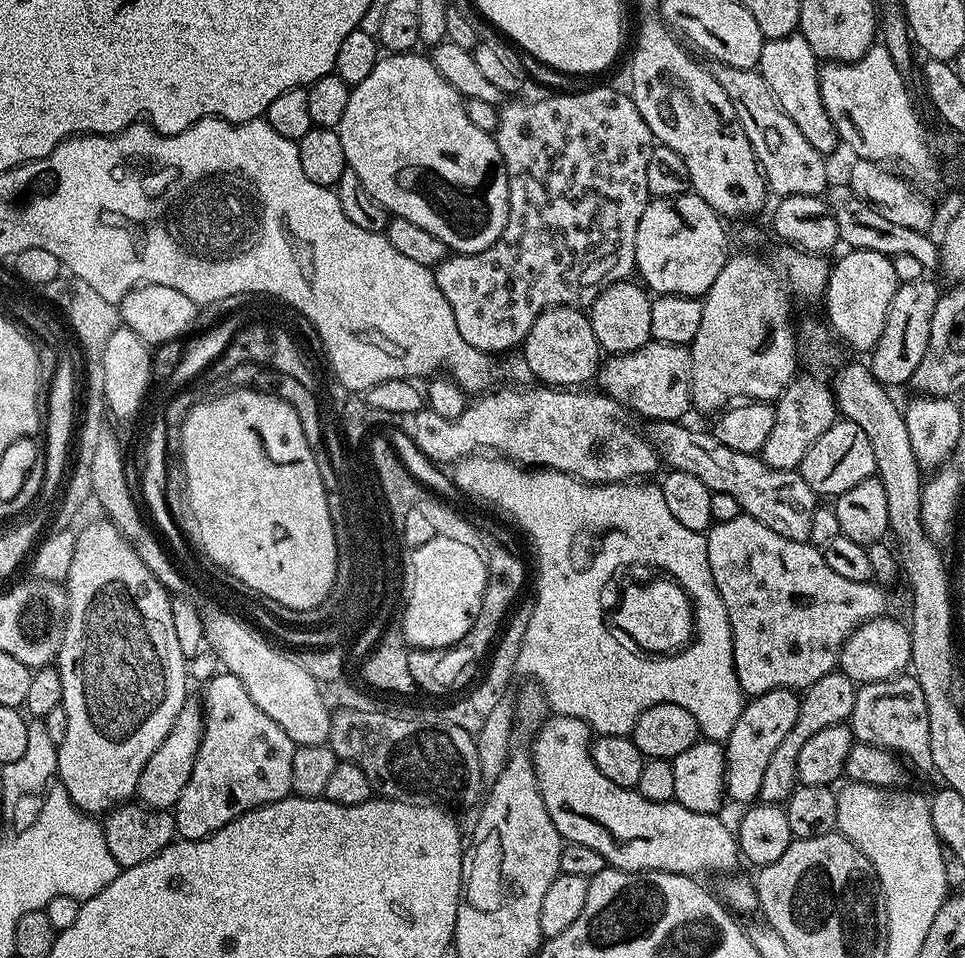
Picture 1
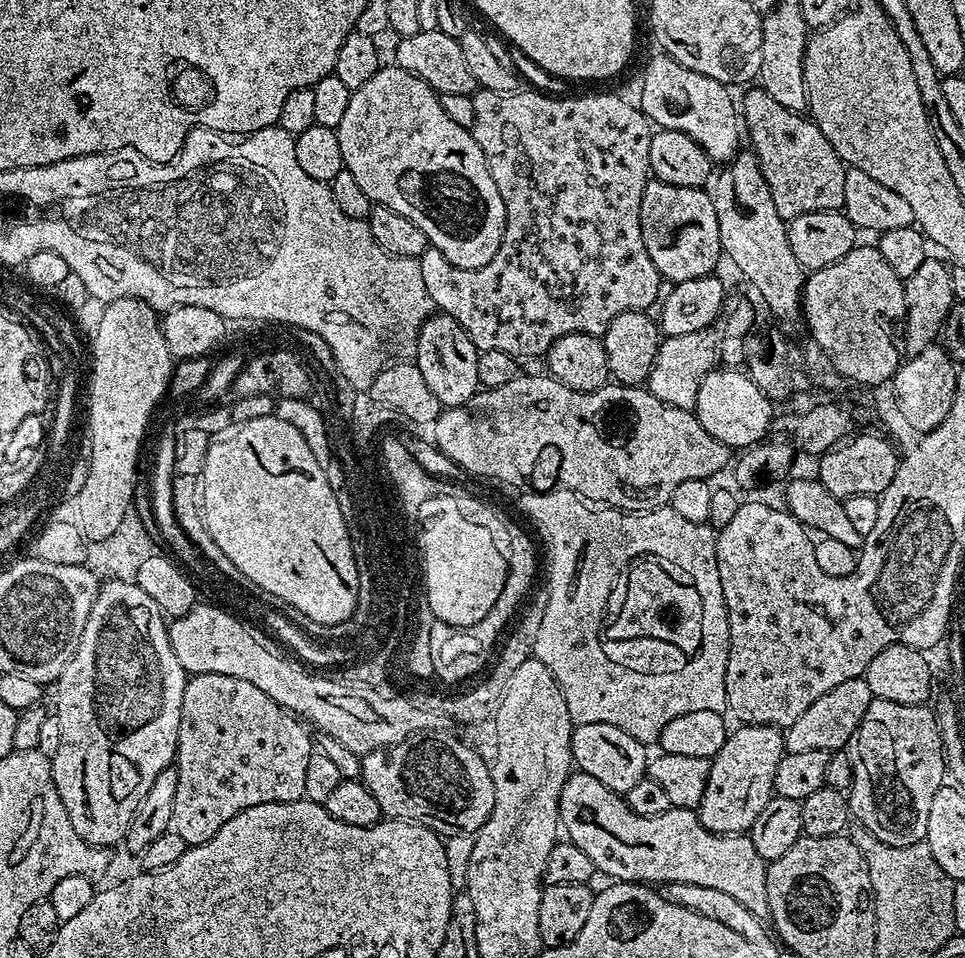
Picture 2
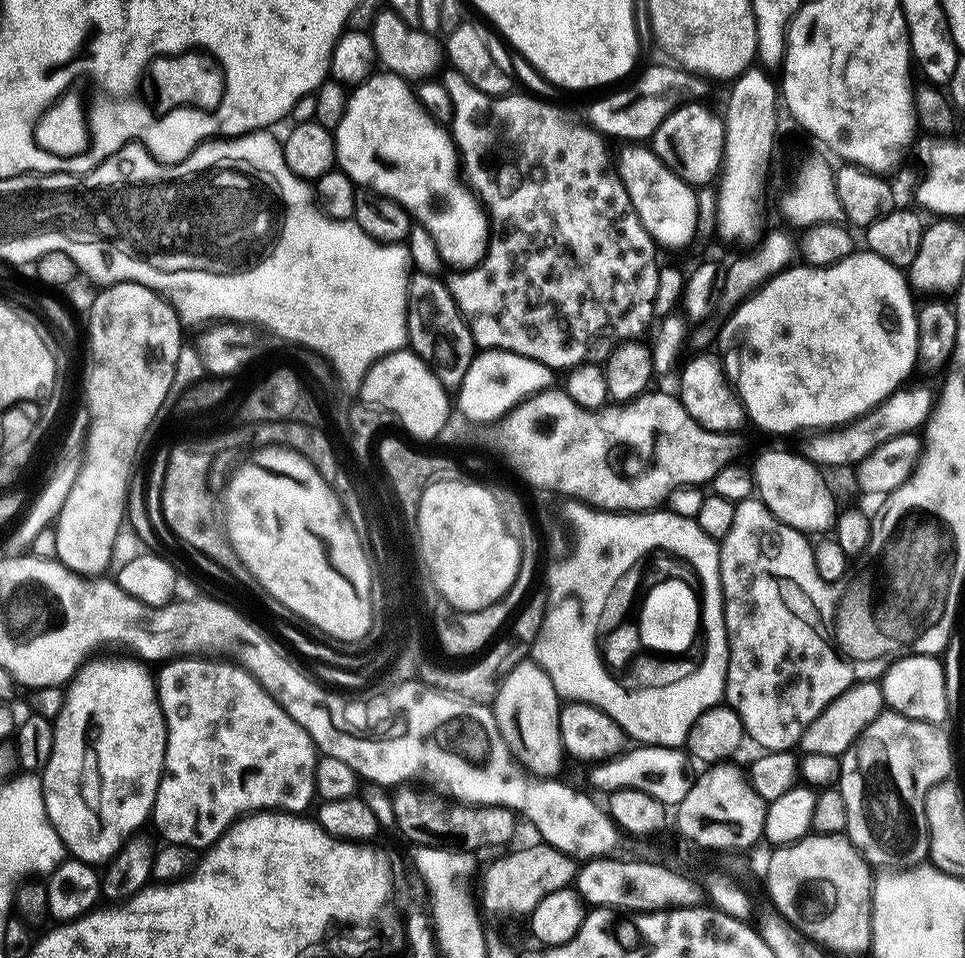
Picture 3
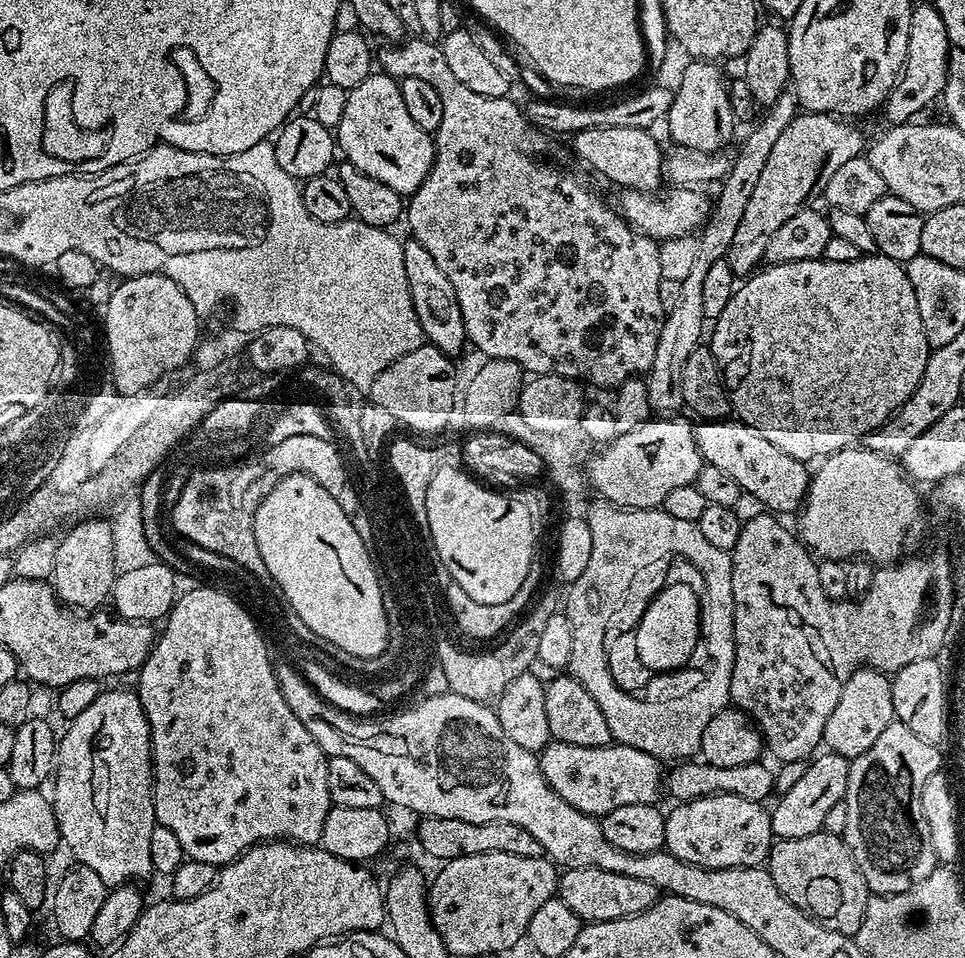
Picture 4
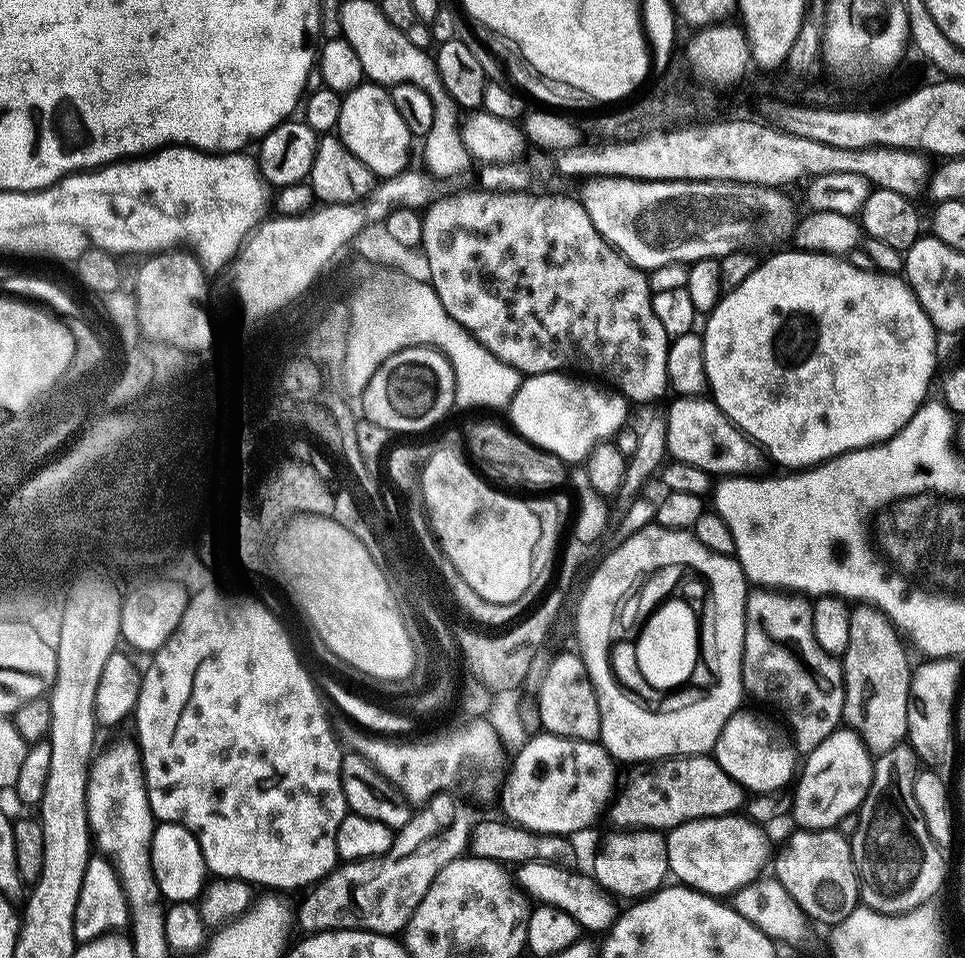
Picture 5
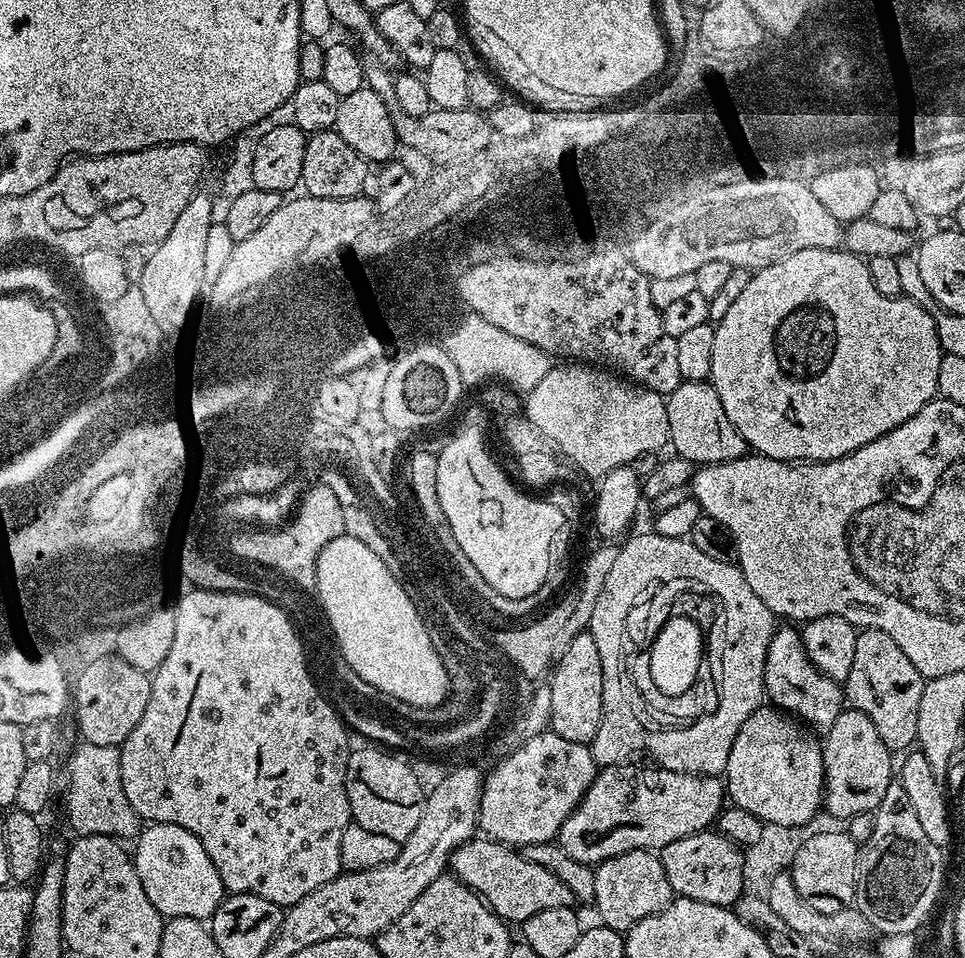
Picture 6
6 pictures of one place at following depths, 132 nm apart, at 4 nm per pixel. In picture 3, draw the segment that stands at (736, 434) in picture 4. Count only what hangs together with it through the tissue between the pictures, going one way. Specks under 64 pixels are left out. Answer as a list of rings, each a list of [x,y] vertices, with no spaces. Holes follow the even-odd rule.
[[[764,452],[754,467],[754,492],[786,526],[805,534],[824,534],[835,525],[838,515],[836,500],[828,480],[807,456],[792,452]]]

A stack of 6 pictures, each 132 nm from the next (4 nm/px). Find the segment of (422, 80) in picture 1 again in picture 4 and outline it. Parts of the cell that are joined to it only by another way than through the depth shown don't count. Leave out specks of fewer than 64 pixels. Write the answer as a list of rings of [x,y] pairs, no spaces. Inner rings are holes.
[[[387,74],[368,76],[366,82],[349,91],[346,114],[342,114],[338,129],[338,148],[347,163],[401,194],[418,190],[436,158],[433,137],[410,118],[399,83]]]

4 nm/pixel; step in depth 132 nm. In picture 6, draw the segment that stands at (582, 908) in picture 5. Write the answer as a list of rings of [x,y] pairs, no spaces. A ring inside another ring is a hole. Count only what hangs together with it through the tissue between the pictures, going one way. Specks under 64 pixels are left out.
[[[471,838],[458,845],[451,854],[450,868],[468,888],[479,893],[488,907],[506,922],[529,920],[538,910],[550,910],[554,906],[569,907],[574,893],[563,880],[550,870],[538,866],[527,855],[488,838]]]

